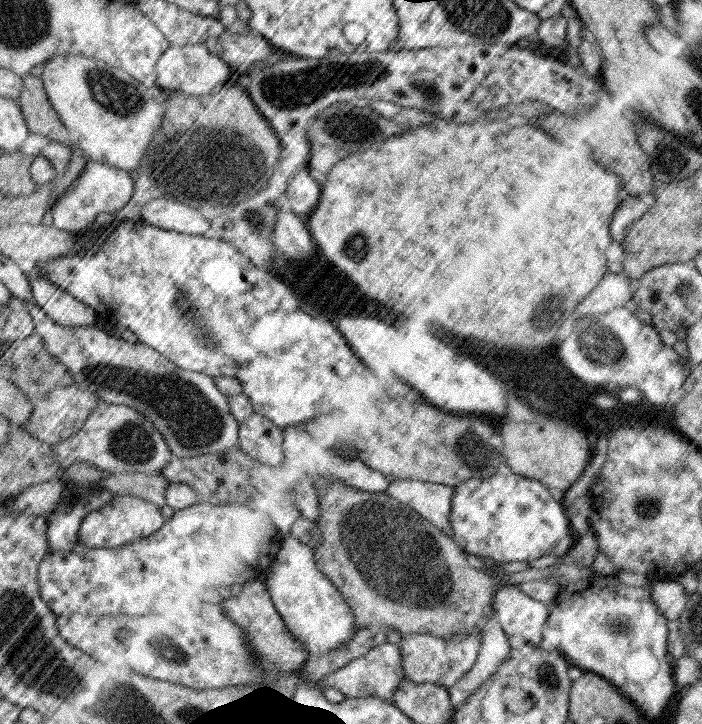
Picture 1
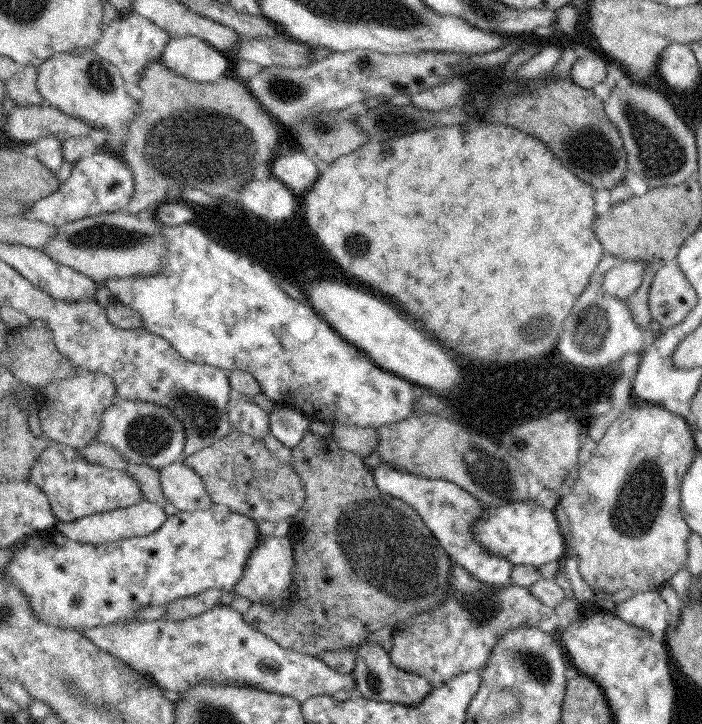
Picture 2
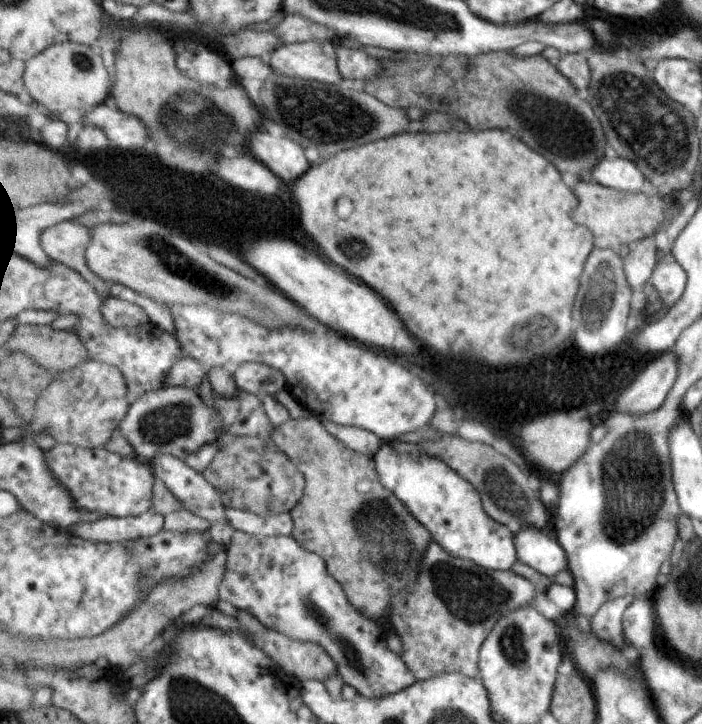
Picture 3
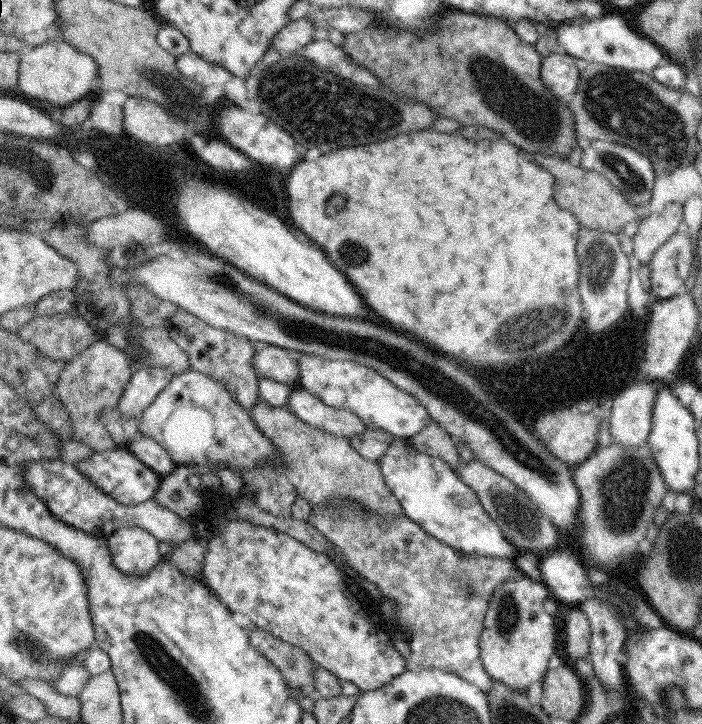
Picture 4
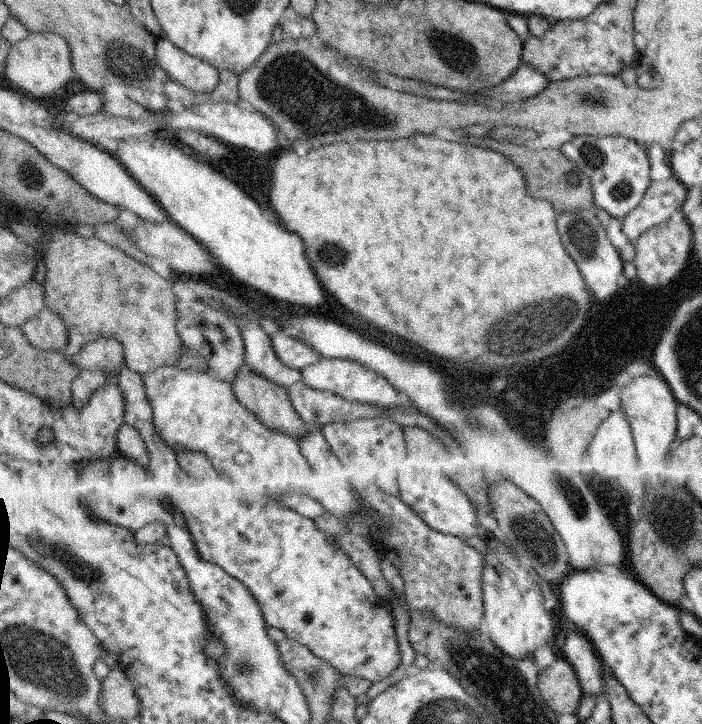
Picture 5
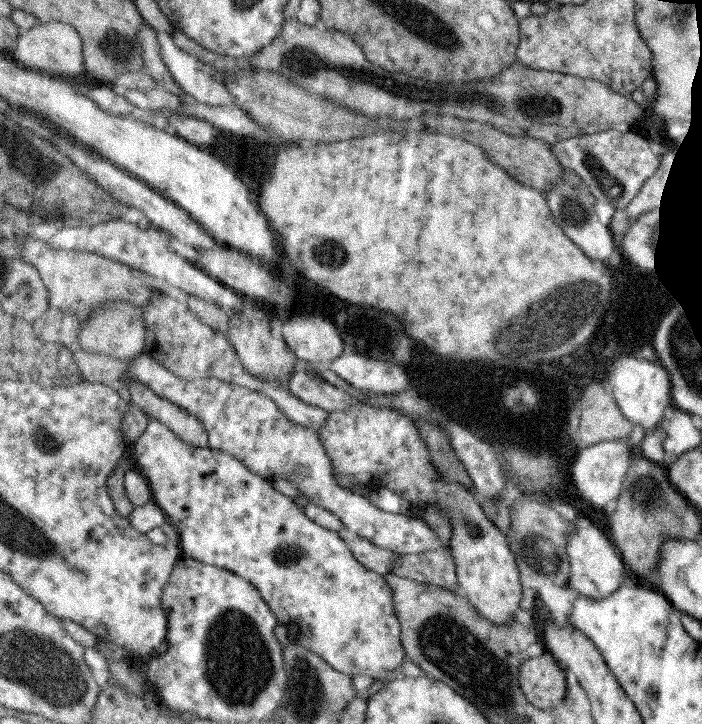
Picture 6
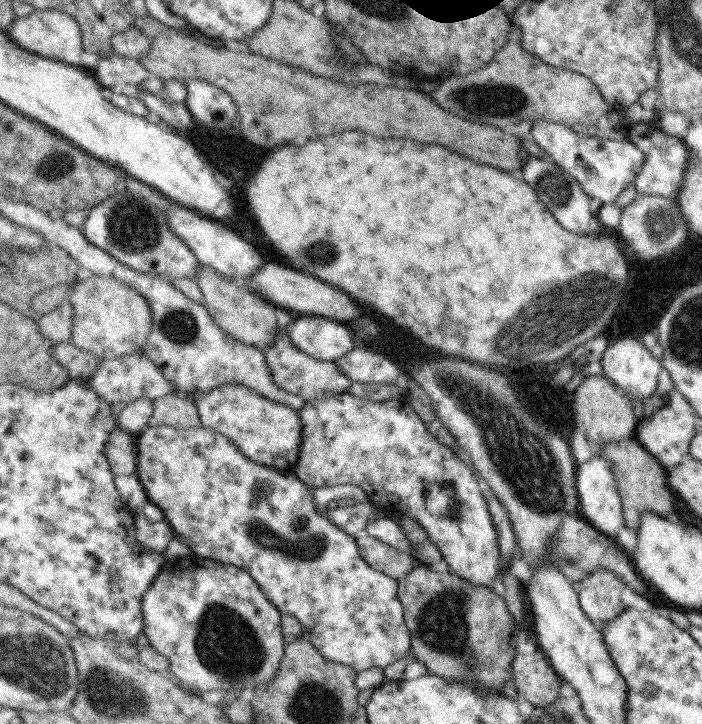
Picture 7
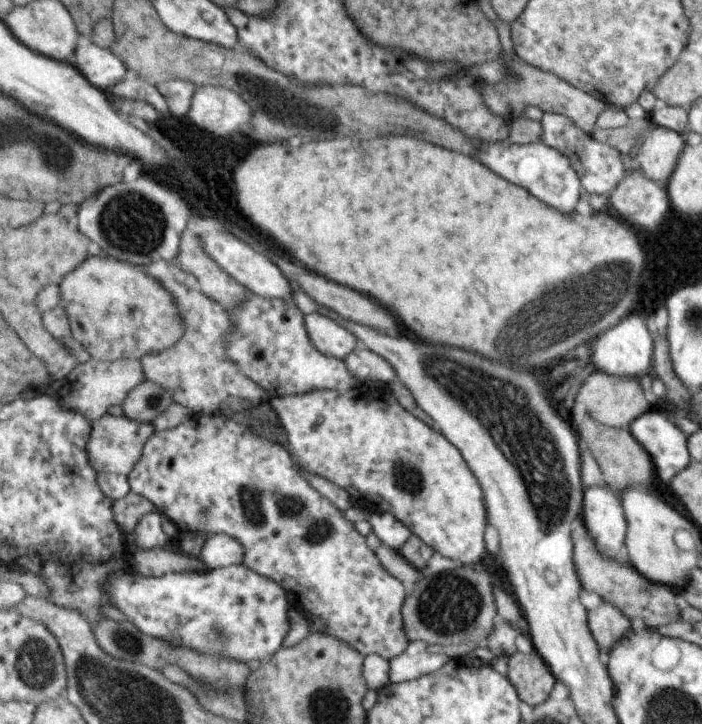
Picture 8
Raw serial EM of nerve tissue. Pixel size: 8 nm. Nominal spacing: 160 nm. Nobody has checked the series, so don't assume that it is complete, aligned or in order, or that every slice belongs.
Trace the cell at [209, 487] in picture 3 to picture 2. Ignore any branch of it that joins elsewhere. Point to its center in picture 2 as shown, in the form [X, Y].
[185, 489]

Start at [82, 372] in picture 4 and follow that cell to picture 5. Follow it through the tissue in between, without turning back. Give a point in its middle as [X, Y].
[103, 353]

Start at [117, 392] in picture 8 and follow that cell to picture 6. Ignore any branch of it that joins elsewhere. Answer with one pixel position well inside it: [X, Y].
[241, 421]

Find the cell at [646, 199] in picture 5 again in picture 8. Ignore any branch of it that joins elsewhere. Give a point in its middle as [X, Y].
[661, 147]

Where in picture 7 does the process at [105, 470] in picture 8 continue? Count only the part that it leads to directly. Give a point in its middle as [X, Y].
[122, 446]

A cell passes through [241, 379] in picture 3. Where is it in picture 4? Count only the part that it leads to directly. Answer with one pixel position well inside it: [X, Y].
[278, 364]

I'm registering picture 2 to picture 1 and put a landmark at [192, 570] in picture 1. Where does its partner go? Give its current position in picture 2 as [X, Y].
[193, 564]

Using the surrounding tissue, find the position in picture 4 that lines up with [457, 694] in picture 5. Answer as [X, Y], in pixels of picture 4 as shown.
[449, 694]

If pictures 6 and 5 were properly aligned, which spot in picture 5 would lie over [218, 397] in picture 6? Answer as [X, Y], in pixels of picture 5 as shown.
[210, 397]

